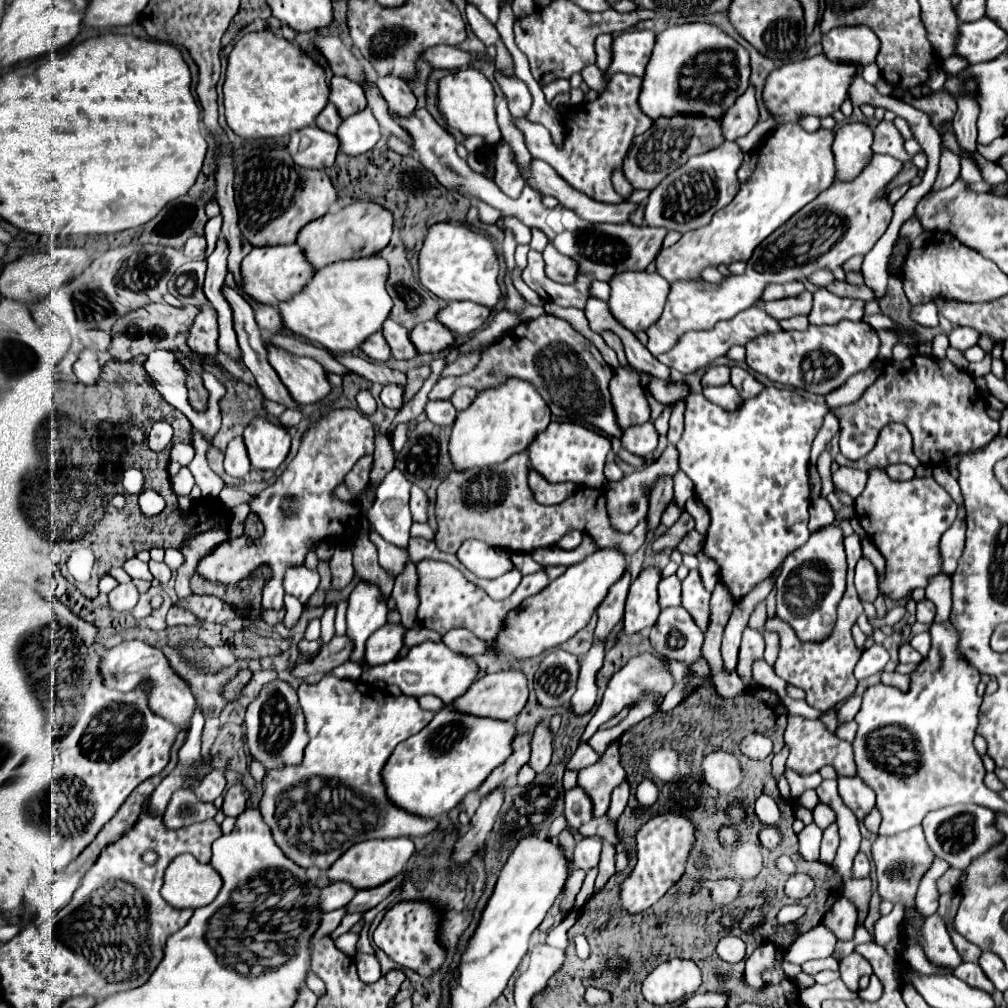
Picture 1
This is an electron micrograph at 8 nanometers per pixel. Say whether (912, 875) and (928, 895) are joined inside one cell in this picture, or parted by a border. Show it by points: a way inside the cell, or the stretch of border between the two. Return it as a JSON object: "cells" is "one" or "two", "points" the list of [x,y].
{"cells":"two","points":[[926,917],[917,910],[915,904],[916,895],[921,880],[923,880],[936,858]]}

